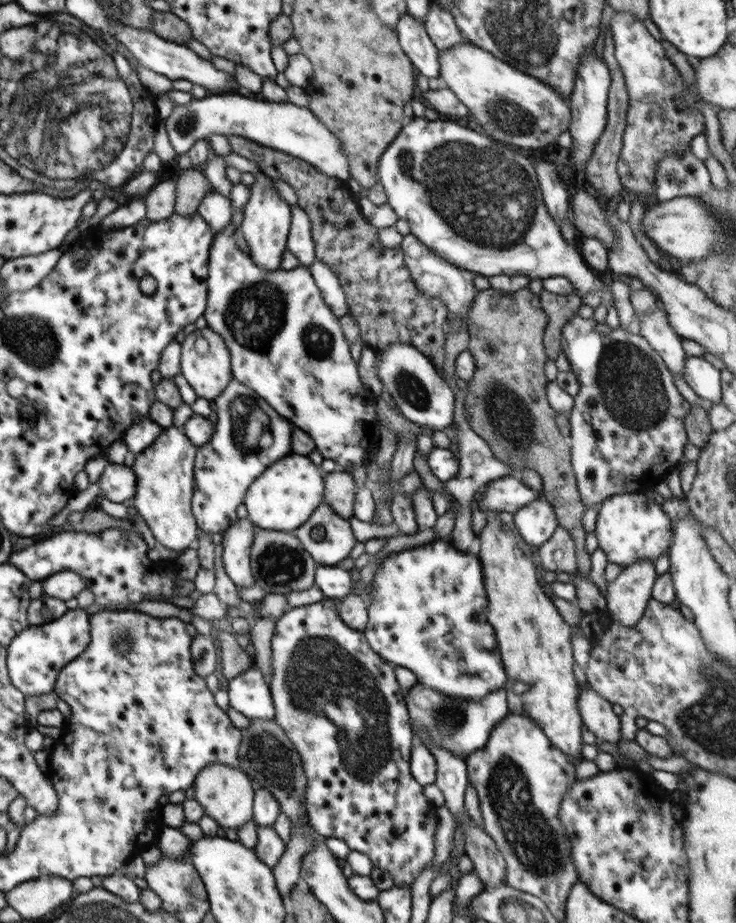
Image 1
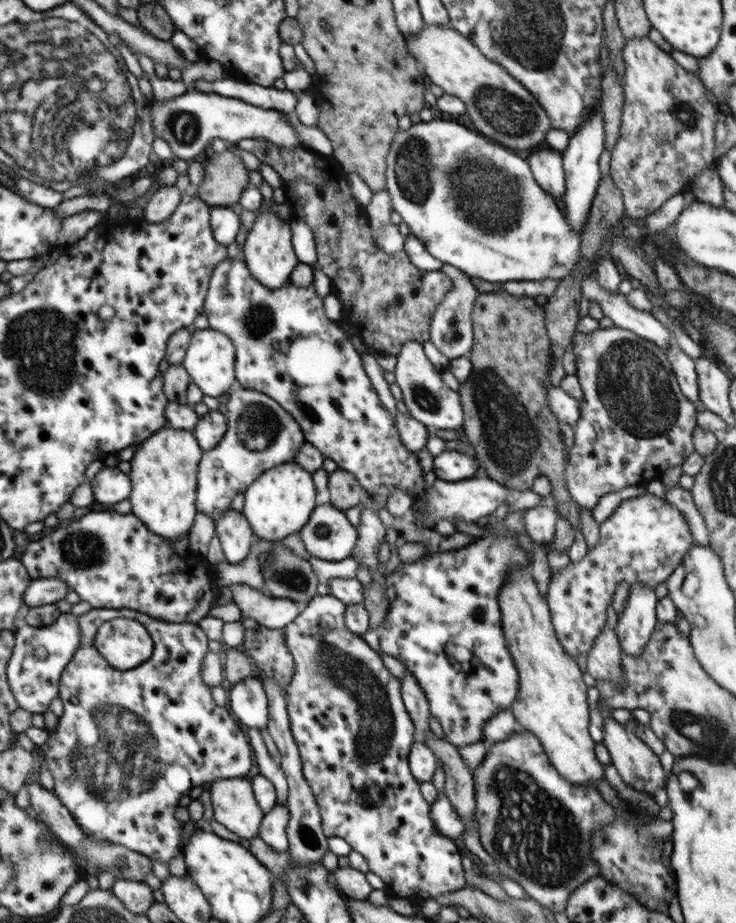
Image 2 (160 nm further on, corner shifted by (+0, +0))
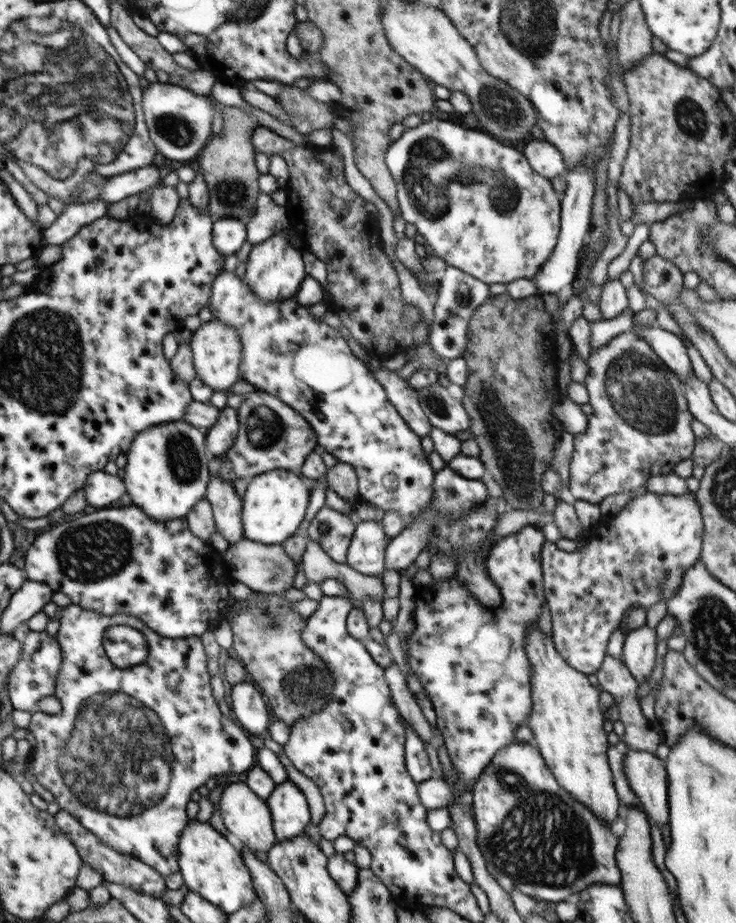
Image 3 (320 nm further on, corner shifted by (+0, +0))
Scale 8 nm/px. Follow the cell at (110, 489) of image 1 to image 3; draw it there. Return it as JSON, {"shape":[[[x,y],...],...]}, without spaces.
{"shape":[[[105,470],[91,472],[83,486],[86,502],[89,506],[104,509],[108,504],[120,500],[127,492],[125,482]]]}

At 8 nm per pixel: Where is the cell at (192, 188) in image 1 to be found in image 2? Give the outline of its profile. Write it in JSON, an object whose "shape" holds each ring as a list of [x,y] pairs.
{"shape":[[[232,149],[204,160],[205,177],[200,189],[192,193],[208,207],[230,207],[240,201],[242,192],[250,186],[249,170],[244,167],[240,156]]]}

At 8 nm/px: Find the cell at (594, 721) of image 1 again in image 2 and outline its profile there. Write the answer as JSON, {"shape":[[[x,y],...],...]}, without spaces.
{"shape":[[[606,719],[604,723],[604,738],[602,743],[608,749],[611,758],[611,764],[616,767],[622,780],[634,788],[634,790],[644,792],[647,797],[652,796],[658,788],[666,788],[667,778],[664,768],[660,763],[660,758],[647,744],[644,744],[633,731],[624,726],[616,719]]]}

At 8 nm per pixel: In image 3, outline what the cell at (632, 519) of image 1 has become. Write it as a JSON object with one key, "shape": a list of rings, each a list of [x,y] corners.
{"shape":[[[646,491],[645,493],[640,493],[633,499],[630,499],[624,505],[624,508],[621,508],[620,512],[614,514],[614,518],[611,519],[612,522],[610,522],[610,524],[606,526],[606,530],[598,536],[598,540],[590,540],[590,542],[587,542],[588,544],[586,544],[586,546],[580,547],[577,551],[570,553],[564,552],[564,550],[560,550],[555,543],[546,542],[544,543],[544,547],[542,547],[540,554],[543,591],[548,608],[550,608],[550,613],[552,613],[552,636],[555,649],[559,651],[560,656],[570,667],[586,676],[593,675],[600,669],[602,661],[607,655],[609,636],[612,636],[612,633],[619,630],[620,621],[624,618],[626,611],[630,610],[632,607],[640,607],[648,610],[658,602],[667,602],[668,598],[672,597],[672,594],[682,585],[682,579],[684,579],[686,571],[691,567],[694,567],[696,561],[701,559],[702,540],[704,535],[703,516],[701,506],[699,505],[694,492],[674,496],[660,495]]]}

